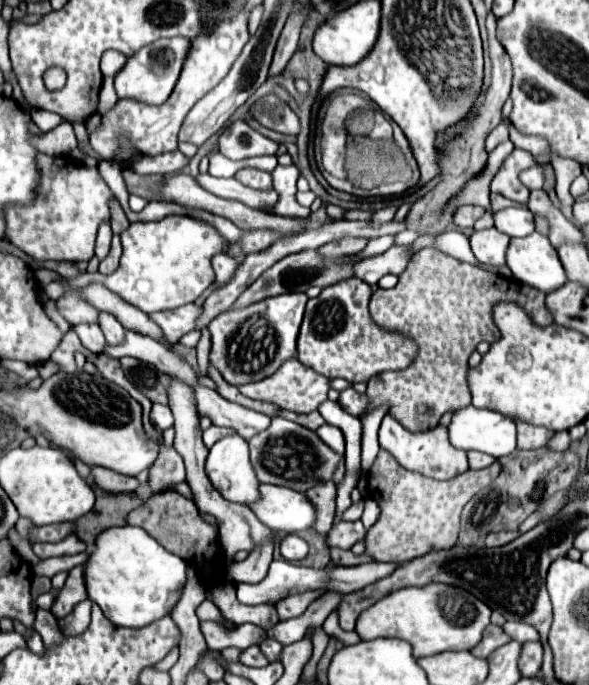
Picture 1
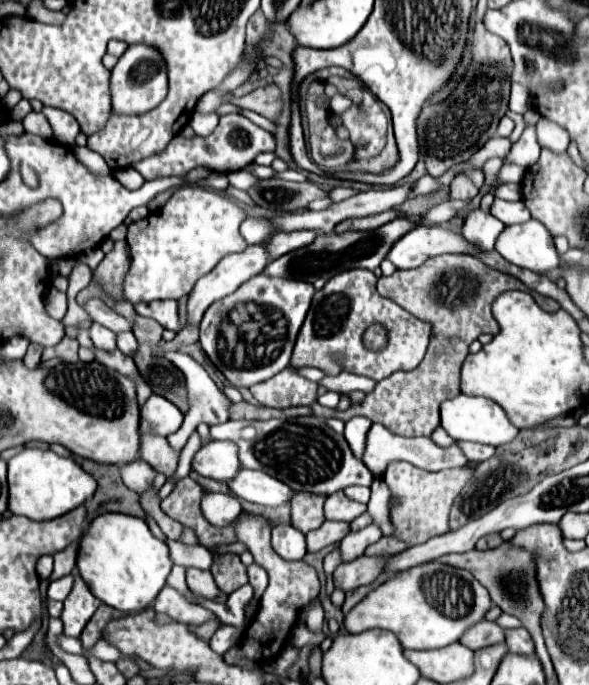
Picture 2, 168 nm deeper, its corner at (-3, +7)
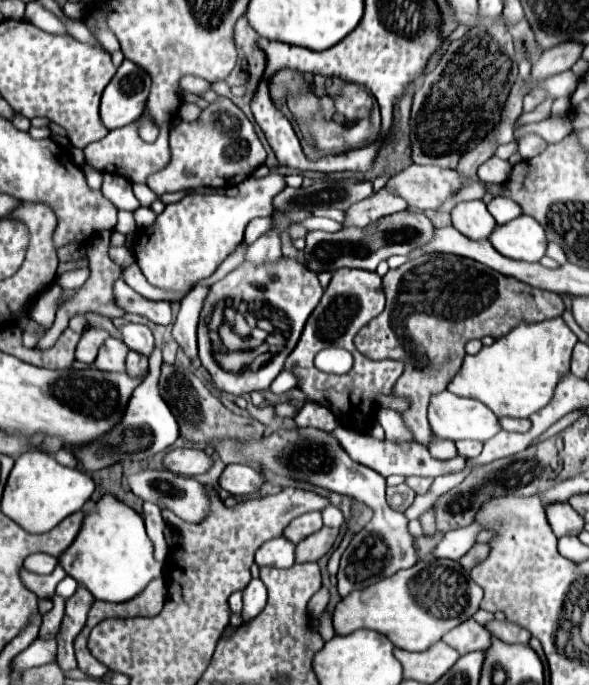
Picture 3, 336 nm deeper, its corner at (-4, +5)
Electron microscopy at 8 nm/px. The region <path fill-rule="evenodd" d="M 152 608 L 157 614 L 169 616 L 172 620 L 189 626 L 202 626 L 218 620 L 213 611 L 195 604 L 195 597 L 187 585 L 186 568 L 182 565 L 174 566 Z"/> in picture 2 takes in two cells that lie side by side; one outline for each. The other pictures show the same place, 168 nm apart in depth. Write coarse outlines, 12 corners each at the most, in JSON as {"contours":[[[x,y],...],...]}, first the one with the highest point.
{"contours":[[[174,566],[166,585],[180,590],[188,602],[195,597],[187,585],[186,568]],[[170,585],[152,608],[189,626],[218,620],[213,611],[188,602]]]}

